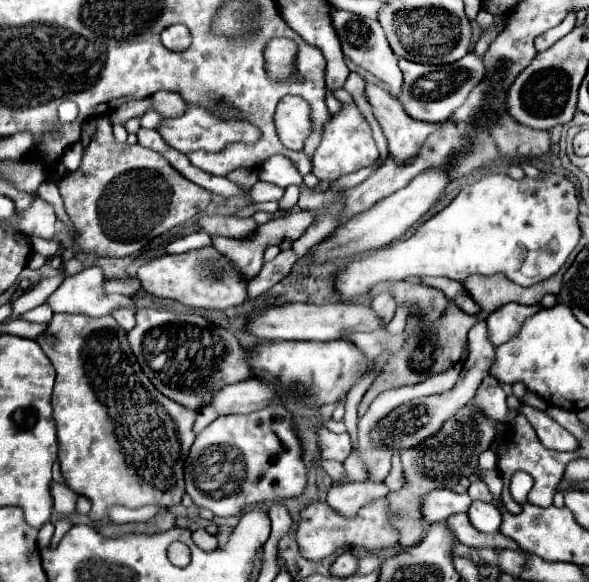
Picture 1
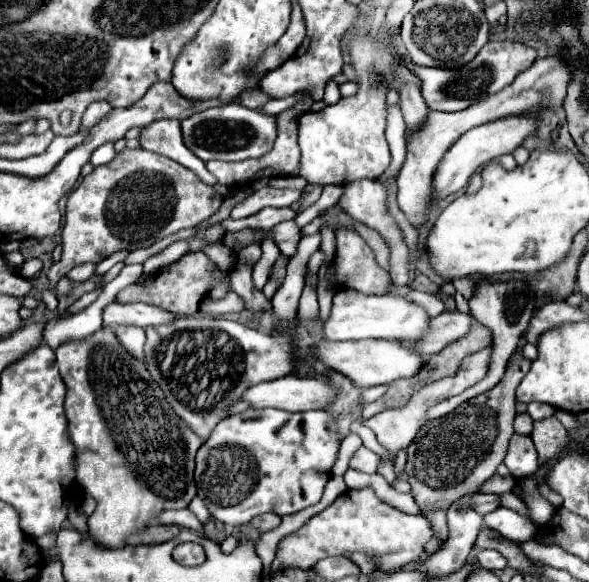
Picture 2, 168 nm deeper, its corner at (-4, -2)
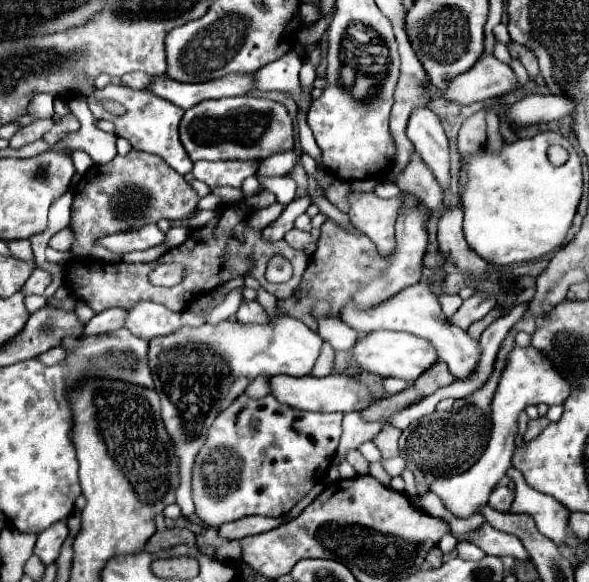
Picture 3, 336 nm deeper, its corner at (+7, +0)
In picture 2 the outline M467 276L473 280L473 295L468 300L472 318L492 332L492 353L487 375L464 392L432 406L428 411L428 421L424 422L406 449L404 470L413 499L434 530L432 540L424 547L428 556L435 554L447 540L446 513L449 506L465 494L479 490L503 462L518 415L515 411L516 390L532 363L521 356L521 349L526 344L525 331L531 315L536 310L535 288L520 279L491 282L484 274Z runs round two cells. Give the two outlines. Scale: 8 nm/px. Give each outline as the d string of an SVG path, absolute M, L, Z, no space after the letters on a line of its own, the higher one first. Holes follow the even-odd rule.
M473 273L467 276L473 280L473 295L468 300L472 318L492 332L493 343L490 364L487 375L483 380L471 386L471 388L467 388L464 392L432 406L428 411L428 419L440 418L449 414L455 408L458 408L462 402L467 402L467 400L491 390L501 381L506 372L509 359L511 359L511 355L514 354L517 348L519 338L525 334L528 323L531 321L531 315L536 310L537 294L535 288L525 280L509 279L504 282L491 282L484 274Z
M524 334L519 338L506 372L497 385L467 402L462 402L449 414L425 421L406 449L404 470L408 475L413 499L434 530L432 540L424 547L428 556L435 554L443 545L443 541L447 540L449 531L446 513L449 506L465 494L479 490L486 480L494 476L497 466L505 458L509 439L514 433L514 421L518 415L515 411L516 390L523 377L528 374L532 363L521 356L521 349L525 344Z

